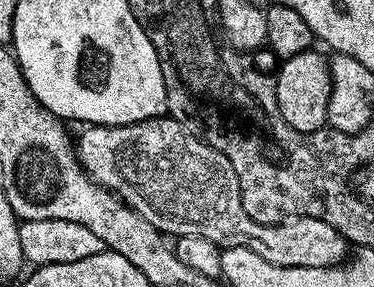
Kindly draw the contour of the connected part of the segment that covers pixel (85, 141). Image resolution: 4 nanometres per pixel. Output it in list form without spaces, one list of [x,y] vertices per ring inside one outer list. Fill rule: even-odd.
[[[169,115],[150,117],[148,121],[138,121],[132,125],[93,125],[84,130],[77,137],[77,152],[83,170],[98,185],[116,193],[127,206],[137,211],[137,215],[141,215],[141,219],[153,223],[153,227],[164,235],[175,239],[185,235],[201,235],[204,239],[213,239],[213,243],[223,249],[249,247],[249,251],[257,251],[261,259],[269,259],[269,263],[277,263],[281,267],[329,267],[340,264],[348,256],[349,242],[321,219],[292,217],[279,225],[262,225],[249,219],[241,203],[241,187],[237,171],[233,171],[233,163],[229,163],[221,151],[209,147],[209,143],[189,133]]]

